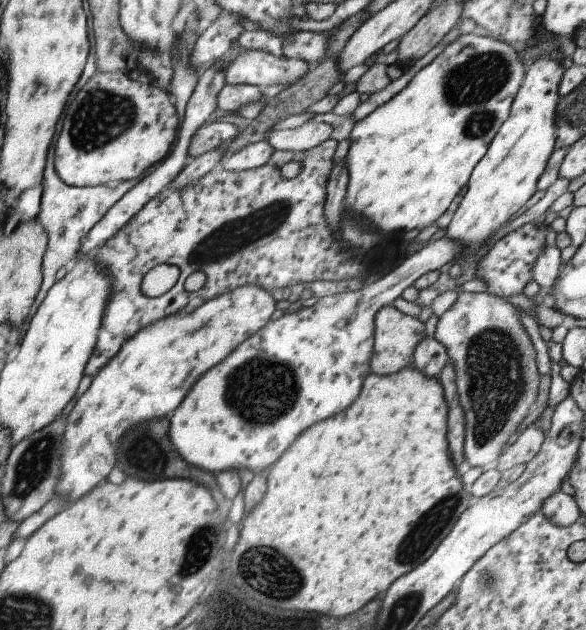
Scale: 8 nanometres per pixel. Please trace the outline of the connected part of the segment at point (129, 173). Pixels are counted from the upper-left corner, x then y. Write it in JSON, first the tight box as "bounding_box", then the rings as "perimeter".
{"bounding_box":[55,69,182,188],"perimeter":[[[119,69],[95,73],[67,104],[63,126],[55,142],[55,170],[67,186],[79,188],[116,184],[142,178],[172,150],[182,123],[168,93],[159,89],[143,70]]]}

